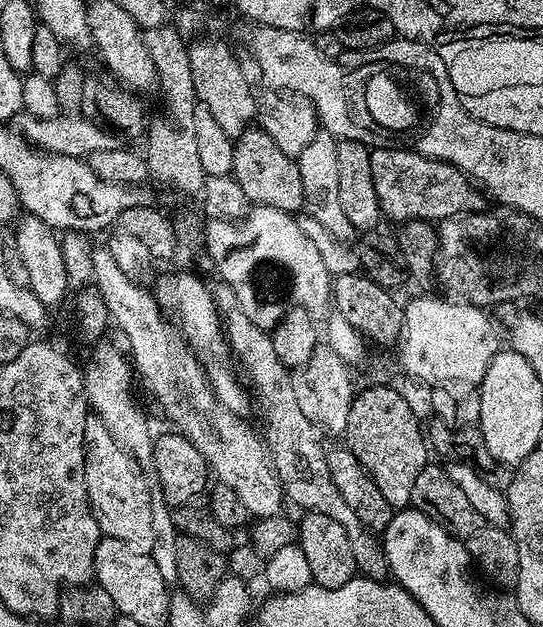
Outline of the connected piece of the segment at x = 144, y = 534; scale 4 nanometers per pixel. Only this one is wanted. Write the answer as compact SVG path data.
M96 417L88 418L85 441L85 485L100 532L108 539L125 541L137 553L150 555L154 545L152 484L143 476L146 475L144 467L113 439L113 434Z

